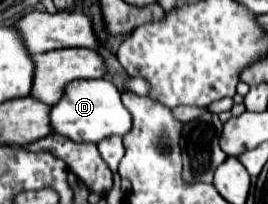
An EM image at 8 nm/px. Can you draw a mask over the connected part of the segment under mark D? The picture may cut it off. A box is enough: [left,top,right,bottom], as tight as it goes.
[50,79,132,143]

